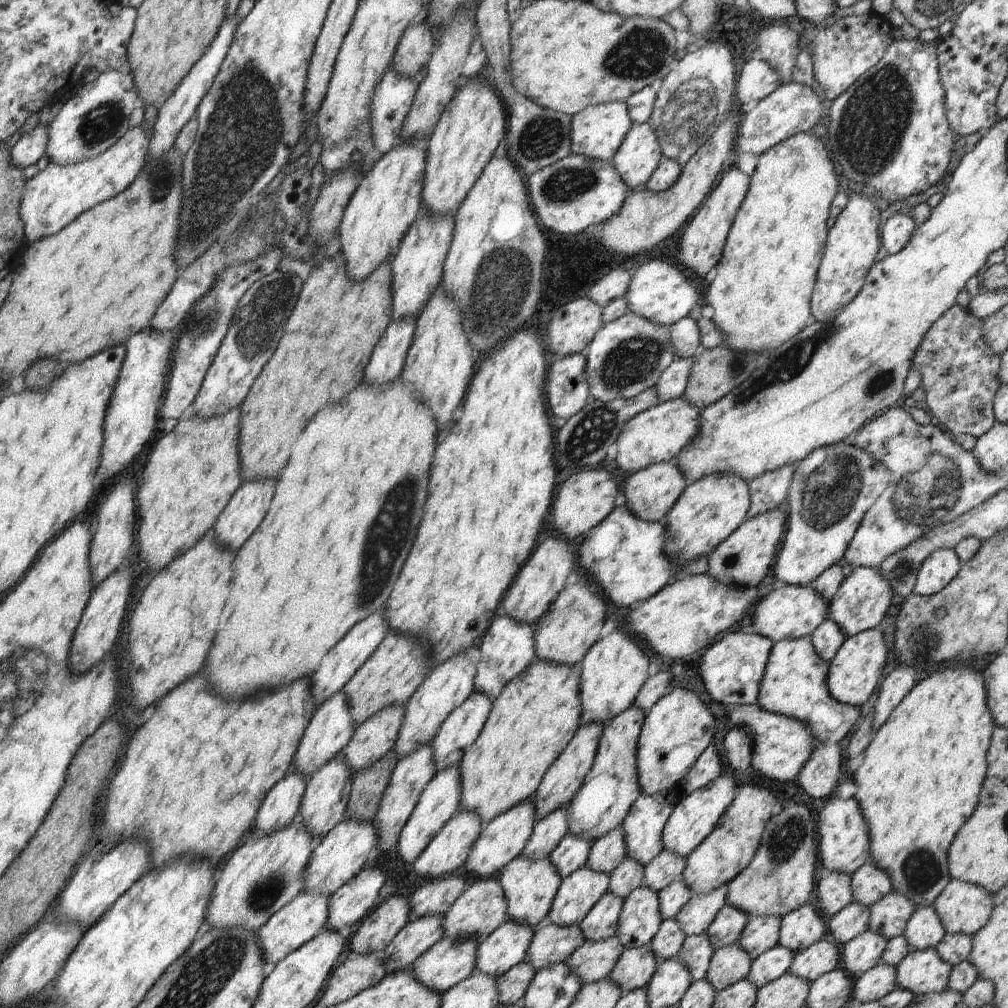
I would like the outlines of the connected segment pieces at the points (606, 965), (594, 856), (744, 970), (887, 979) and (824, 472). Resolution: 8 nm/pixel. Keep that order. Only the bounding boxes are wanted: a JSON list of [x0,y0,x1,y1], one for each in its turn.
[[564,936,624,984],[585,826,626,875],[705,942,751,991],[851,964,897,1003],[772,443,892,587]]

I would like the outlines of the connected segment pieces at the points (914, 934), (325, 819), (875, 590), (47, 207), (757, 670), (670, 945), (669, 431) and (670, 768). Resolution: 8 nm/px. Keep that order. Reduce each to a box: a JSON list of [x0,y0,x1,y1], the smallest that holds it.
[[903,907,946,951],[299,756,352,841],[827,567,893,638],[19,126,151,247],[698,632,773,704],[648,920,686,962],[616,398,700,474],[635,688,716,795]]

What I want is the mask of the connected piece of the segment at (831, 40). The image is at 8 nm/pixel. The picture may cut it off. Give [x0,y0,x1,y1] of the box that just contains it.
[800,11,898,102]

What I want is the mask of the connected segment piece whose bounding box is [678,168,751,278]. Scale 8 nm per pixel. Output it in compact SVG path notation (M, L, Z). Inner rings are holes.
M732 168L722 176L718 186L698 208L698 212L694 214L694 218L690 220L690 224L686 226L686 230L680 238L678 264L681 267L692 270L696 276L702 278L706 277L708 272L720 263L726 238L729 236L734 218L748 193L750 182L749 176L738 168Z

